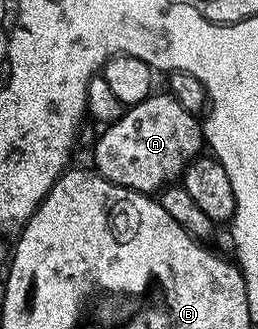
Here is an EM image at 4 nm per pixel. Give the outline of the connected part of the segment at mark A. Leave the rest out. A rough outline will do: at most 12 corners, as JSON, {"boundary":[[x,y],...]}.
{"boundary":[[170,92],[126,107],[94,169],[154,195],[204,149],[202,121]]}

